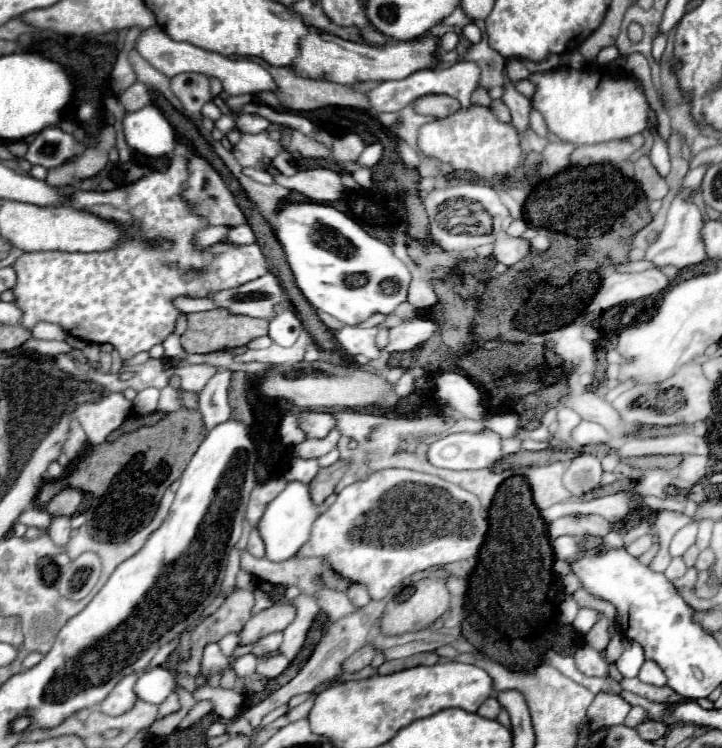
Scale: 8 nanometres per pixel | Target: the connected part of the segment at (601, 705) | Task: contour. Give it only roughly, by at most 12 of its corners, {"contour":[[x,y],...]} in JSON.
{"contour":[[597,694],[587,710],[591,732],[623,724],[631,706],[617,694]]}

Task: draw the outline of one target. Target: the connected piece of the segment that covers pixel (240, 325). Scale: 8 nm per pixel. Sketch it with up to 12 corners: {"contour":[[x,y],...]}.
{"contour":[[225,308],[187,316],[191,354],[239,348],[265,336],[263,318]]}

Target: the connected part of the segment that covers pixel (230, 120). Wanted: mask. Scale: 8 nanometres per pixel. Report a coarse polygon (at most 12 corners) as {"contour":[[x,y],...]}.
{"contour":[[221,116],[215,122],[223,134],[237,130],[237,116]]}

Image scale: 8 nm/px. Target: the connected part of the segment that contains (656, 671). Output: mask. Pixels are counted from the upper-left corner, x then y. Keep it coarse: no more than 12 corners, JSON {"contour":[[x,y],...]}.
{"contour":[[650,660],[644,662],[638,676],[650,685],[665,686],[667,678]]}

